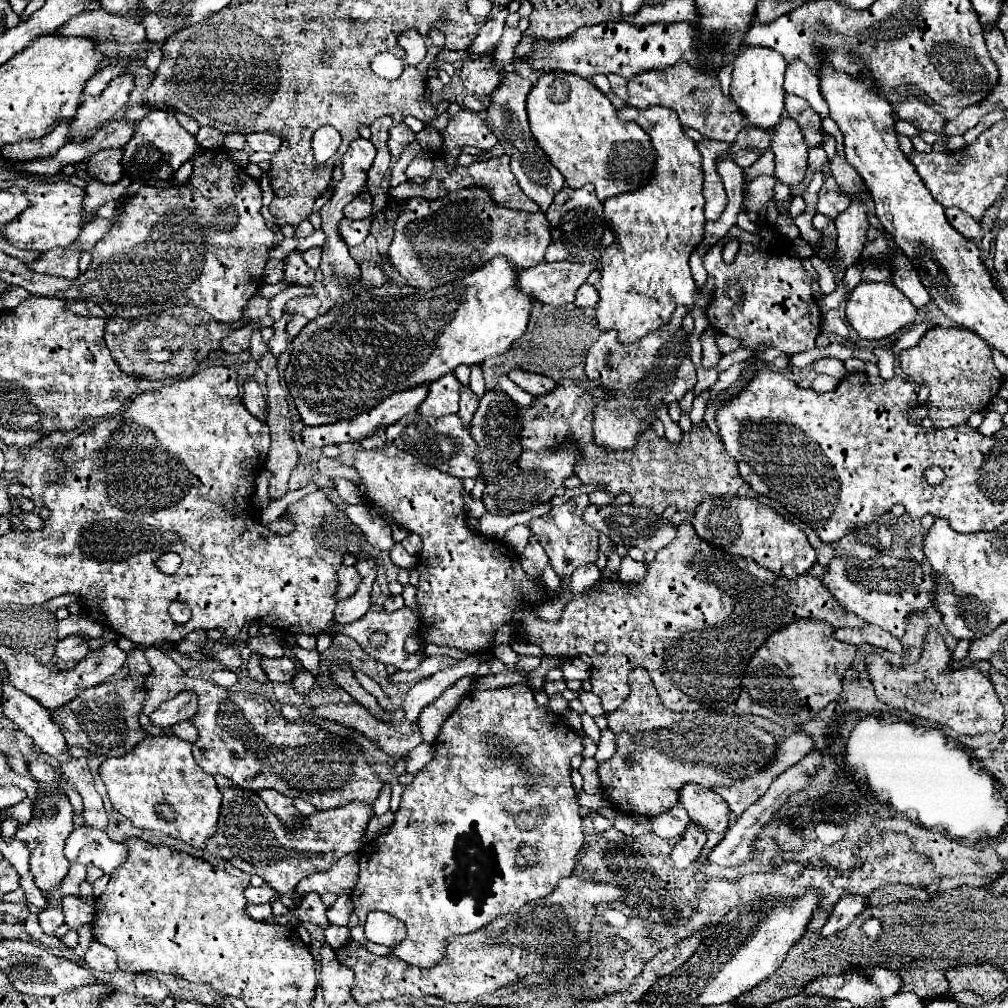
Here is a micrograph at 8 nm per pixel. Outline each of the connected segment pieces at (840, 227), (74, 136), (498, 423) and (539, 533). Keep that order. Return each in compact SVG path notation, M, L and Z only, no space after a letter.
M850 202L850 206L834 220L836 232L838 232L838 256L832 266L834 272L844 272L848 266L852 266L864 246L866 230L868 230L868 214L866 214L866 202Z
M122 74L114 78L98 98L82 96L78 114L70 124L70 142L86 140L94 128L102 126L104 122L120 114L120 110L128 102L132 88L134 88L134 76Z
M488 390L478 402L470 428L470 436L474 436L474 442L478 444L478 460L482 470L482 476L478 478L482 478L486 484L498 482L502 474L506 474L506 470L510 470L510 466L520 458L524 450L520 444L520 430L516 402L502 390Z
M580 494L570 498L564 506L554 506L548 514L530 520L530 530L536 534L536 538L544 546L550 558L550 566L560 578L566 578L576 568L598 560L598 532L582 520L582 512L588 504L590 504L588 494Z

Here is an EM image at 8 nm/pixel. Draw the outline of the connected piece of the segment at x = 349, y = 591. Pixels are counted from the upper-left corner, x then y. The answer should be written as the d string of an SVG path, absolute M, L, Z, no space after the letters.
M340 566L336 578L338 578L336 600L346 600L346 598L354 596L354 592L358 590L358 584L362 580L362 576L356 572L354 566Z

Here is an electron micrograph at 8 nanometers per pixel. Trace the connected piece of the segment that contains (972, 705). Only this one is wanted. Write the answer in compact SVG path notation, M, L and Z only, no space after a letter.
M936 630L926 636L926 646L918 664L908 668L894 668L882 656L870 654L866 670L874 684L878 700L896 710L906 710L924 720L932 720L952 728L962 736L980 736L984 732L998 732L1004 724L1004 708L986 674L976 668L950 670L950 650Z

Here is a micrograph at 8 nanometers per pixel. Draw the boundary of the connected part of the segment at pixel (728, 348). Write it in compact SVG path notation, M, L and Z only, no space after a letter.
M716 334L716 346L720 350L720 354L730 354L732 350L738 350L740 342L736 338L730 338L730 336L724 336L724 334Z

